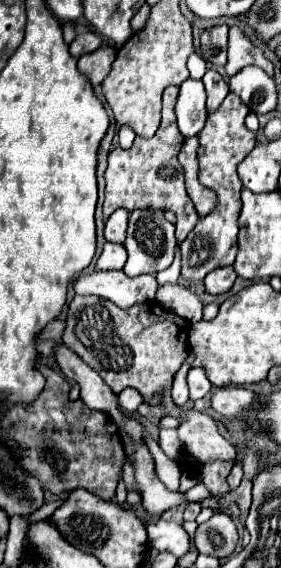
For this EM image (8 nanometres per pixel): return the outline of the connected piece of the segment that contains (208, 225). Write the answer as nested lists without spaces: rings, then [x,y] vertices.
[[[228,93],[222,105],[216,109],[216,113],[210,113],[206,119],[206,125],[202,133],[198,135],[200,147],[198,147],[198,179],[204,187],[212,189],[218,197],[216,209],[202,217],[198,225],[188,233],[188,237],[180,243],[182,251],[182,277],[188,281],[202,281],[206,273],[212,269],[218,269],[222,265],[232,265],[238,253],[238,213],[242,207],[240,191],[242,181],[238,179],[236,167],[238,163],[254,149],[256,135],[246,129],[244,119],[248,115],[248,107],[240,101],[238,95]]]

